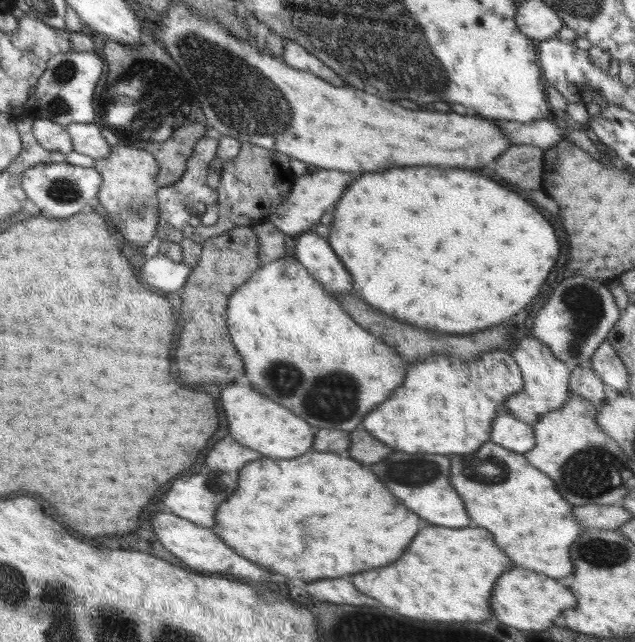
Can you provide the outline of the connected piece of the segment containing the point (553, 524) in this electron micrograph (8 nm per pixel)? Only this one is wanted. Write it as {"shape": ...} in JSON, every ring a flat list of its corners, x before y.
{"shape":[[490,440,476,452,450,454,448,458,452,460,450,482,464,501,471,528,490,530,494,542,500,544,502,552,506,552,516,566,561,581,574,572,570,547,586,527,578,523,572,513,572,504,560,496,551,476,532,466,524,454,512,452]]}

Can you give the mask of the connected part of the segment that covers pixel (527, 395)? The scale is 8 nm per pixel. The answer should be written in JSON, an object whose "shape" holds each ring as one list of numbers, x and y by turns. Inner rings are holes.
{"shape":[[534,336,515,339,514,343,516,346,510,354,521,370,523,386,520,392,504,400,502,407,508,409,516,419,534,425,540,416,564,406,568,400,571,395,568,382,572,367,556,358,550,347]]}

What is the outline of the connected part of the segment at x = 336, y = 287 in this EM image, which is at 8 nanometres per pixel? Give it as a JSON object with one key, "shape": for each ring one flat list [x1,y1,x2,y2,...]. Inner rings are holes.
{"shape":[[304,232,298,239,295,250,296,260,308,269,312,278,316,279,324,290,331,294,334,292,353,294,352,276,326,239,320,237,318,233]]}

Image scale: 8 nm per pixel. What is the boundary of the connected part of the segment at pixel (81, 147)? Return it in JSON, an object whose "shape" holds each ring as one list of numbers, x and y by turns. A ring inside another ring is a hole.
{"shape":[[68,124,68,133,72,141,72,150,80,154,102,159,110,154,112,146,106,142,104,132,96,124]]}

